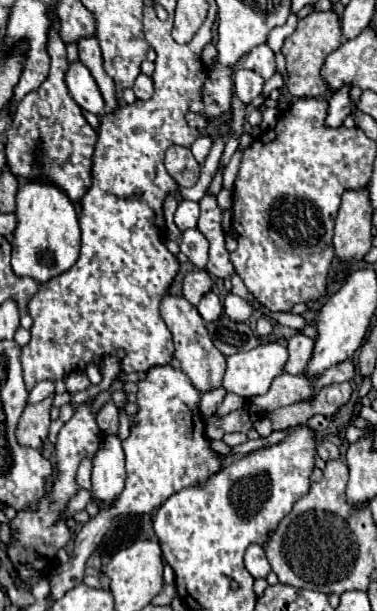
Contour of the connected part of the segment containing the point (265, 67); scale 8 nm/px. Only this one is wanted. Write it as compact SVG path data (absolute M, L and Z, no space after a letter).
M260 44L254 50L250 50L242 60L238 61L235 69L246 68L258 72L264 80L268 80L276 72L276 62L274 62L274 52L270 50L268 44Z

